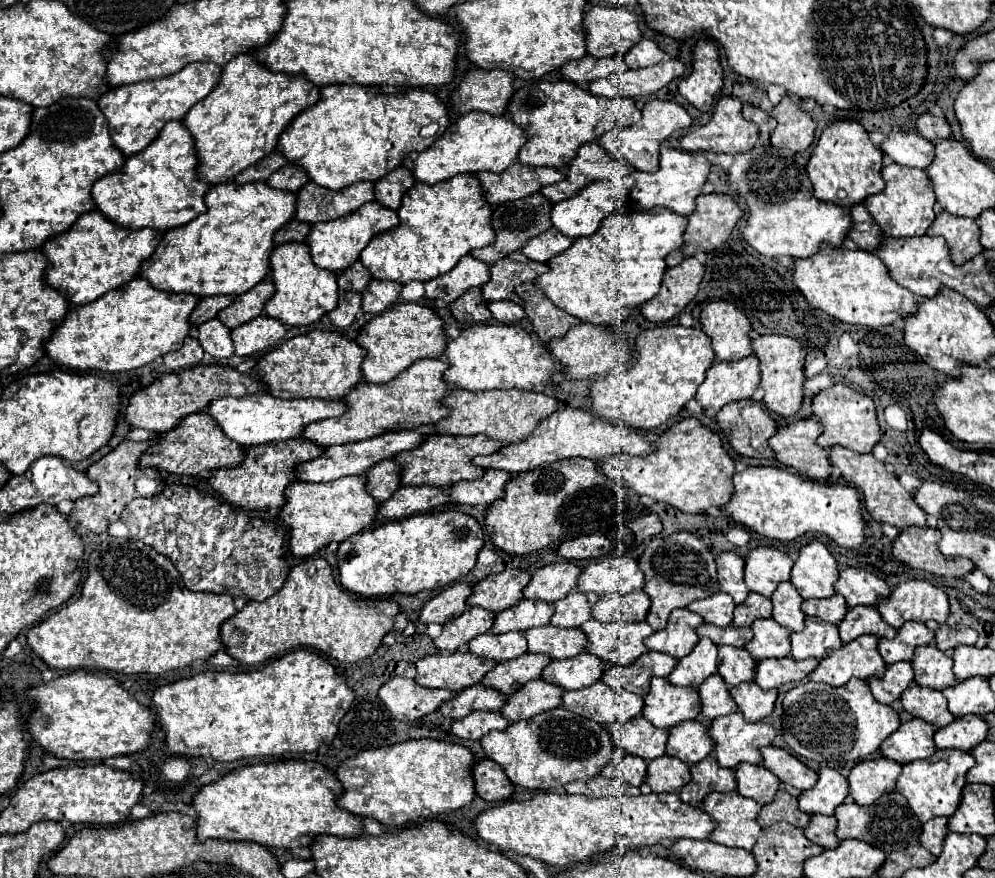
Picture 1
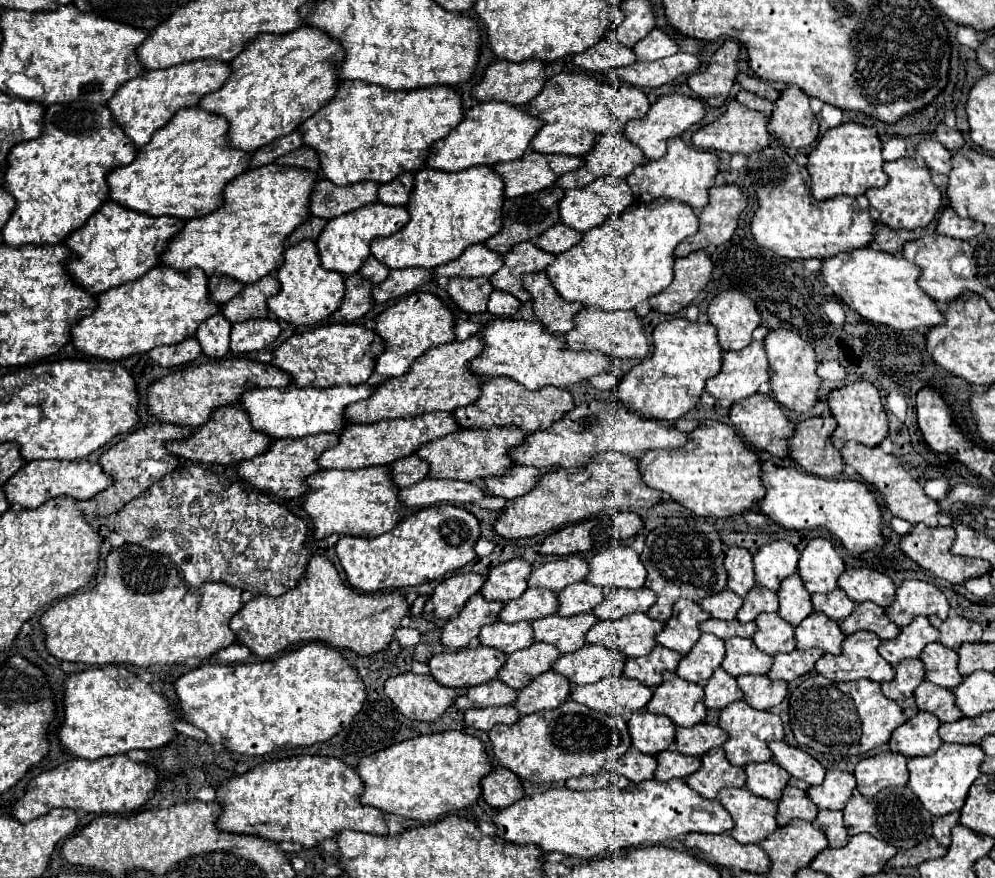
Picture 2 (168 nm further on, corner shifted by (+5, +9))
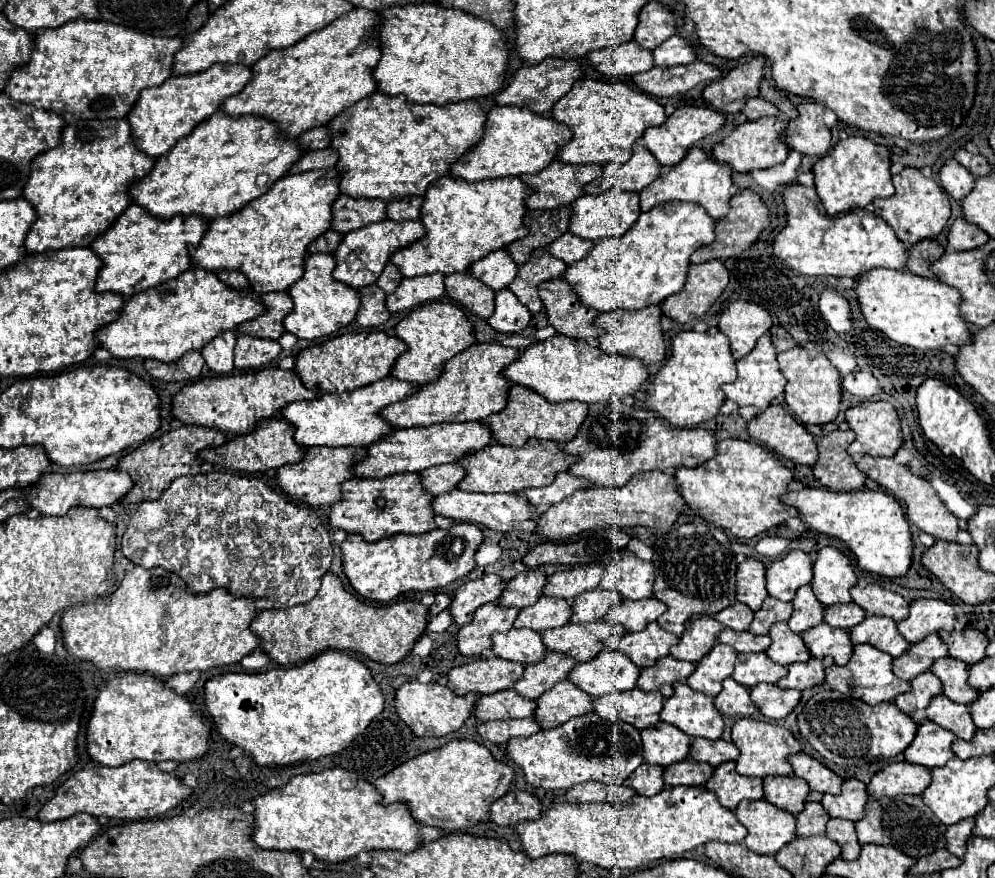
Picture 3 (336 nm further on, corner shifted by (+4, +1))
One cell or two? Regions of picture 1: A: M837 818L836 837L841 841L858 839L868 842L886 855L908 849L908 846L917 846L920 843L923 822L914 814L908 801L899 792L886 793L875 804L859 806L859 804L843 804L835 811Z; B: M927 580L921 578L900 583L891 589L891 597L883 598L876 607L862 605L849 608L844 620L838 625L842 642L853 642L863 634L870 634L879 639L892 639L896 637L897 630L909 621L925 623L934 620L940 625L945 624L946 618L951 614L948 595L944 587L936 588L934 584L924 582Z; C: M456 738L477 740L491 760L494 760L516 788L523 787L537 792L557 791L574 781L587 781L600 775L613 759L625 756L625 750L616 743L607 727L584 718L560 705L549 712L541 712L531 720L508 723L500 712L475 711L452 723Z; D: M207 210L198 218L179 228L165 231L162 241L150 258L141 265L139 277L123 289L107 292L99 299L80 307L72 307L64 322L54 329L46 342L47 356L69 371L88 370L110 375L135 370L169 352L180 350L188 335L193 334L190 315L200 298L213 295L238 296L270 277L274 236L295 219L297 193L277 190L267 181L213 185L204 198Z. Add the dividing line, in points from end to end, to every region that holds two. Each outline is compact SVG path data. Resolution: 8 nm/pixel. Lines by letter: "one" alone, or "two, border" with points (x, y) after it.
A: one
B: two, border (876, 607), (879, 615), (896, 630)
C: two, border (509, 723), (504, 729), (490, 730), (479, 741)
D: two, border (139, 277), (144, 277), (159, 289), (177, 292), (184, 291), (200, 297)

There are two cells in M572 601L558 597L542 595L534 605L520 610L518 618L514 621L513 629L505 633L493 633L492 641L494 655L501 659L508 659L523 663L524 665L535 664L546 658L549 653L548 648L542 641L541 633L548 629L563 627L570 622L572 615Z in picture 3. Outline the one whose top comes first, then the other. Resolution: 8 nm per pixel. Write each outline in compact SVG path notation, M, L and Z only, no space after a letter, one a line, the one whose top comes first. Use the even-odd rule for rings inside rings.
M542 595L534 605L520 610L513 628L527 628L543 633L548 629L563 627L570 622L572 601Z
M513 628L505 633L497 632L492 635L494 655L501 657L501 659L508 659L510 661L516 661L517 663L523 663L524 665L535 664L546 658L549 653L548 648L542 641L542 636L537 631L527 628Z

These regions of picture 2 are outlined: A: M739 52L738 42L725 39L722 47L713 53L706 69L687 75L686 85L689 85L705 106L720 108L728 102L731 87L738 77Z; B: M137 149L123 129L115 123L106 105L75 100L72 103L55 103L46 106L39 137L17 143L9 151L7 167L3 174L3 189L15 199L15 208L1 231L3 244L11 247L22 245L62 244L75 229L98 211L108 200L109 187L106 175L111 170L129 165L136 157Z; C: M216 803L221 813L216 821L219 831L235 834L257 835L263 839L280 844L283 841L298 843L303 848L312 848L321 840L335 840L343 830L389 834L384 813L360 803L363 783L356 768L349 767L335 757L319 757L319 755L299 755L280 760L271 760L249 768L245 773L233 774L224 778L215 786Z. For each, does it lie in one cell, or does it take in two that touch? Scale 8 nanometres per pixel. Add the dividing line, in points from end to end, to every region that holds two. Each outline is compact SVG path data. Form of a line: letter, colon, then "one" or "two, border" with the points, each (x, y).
A: one
B: one
C: one

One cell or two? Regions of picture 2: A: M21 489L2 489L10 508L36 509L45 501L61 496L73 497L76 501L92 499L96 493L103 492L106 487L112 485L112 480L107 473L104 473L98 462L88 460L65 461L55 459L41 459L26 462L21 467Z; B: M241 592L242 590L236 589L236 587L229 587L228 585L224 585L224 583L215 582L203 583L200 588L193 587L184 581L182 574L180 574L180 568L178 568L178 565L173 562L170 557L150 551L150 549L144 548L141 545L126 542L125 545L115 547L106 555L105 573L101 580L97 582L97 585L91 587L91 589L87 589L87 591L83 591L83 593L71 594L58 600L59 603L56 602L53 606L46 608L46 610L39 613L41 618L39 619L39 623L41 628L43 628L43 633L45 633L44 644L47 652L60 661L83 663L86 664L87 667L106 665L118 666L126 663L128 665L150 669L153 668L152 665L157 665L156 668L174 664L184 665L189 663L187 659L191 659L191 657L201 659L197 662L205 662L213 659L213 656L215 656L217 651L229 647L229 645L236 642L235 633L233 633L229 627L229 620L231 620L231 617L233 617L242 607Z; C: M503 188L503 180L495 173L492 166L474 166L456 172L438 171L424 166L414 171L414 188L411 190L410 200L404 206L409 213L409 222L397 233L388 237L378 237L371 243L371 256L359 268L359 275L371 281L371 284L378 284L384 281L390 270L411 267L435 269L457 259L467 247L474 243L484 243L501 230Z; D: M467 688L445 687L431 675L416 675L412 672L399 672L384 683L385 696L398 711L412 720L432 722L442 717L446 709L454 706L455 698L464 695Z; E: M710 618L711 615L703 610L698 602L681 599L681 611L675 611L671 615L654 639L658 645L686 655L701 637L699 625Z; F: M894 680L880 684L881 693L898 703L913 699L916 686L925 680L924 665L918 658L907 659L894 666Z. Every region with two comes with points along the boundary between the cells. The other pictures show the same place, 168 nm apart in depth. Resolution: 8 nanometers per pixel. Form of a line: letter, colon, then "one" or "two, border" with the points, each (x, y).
A: one
B: one
C: two, border (371, 254), (381, 261), (390, 269)
D: one
E: one
F: one

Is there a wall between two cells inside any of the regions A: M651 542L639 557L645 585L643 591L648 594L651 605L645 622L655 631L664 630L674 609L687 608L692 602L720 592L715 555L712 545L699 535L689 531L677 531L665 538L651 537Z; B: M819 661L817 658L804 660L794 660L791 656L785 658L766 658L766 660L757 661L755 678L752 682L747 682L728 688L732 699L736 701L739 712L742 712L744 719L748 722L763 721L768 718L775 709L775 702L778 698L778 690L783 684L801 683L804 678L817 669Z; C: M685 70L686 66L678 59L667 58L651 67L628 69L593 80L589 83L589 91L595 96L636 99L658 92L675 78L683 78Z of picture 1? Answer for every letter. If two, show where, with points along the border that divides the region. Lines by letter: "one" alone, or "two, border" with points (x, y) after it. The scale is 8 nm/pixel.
A: one
B: two, border (752, 681), (755, 681), (764, 689), (776, 689)
C: one

